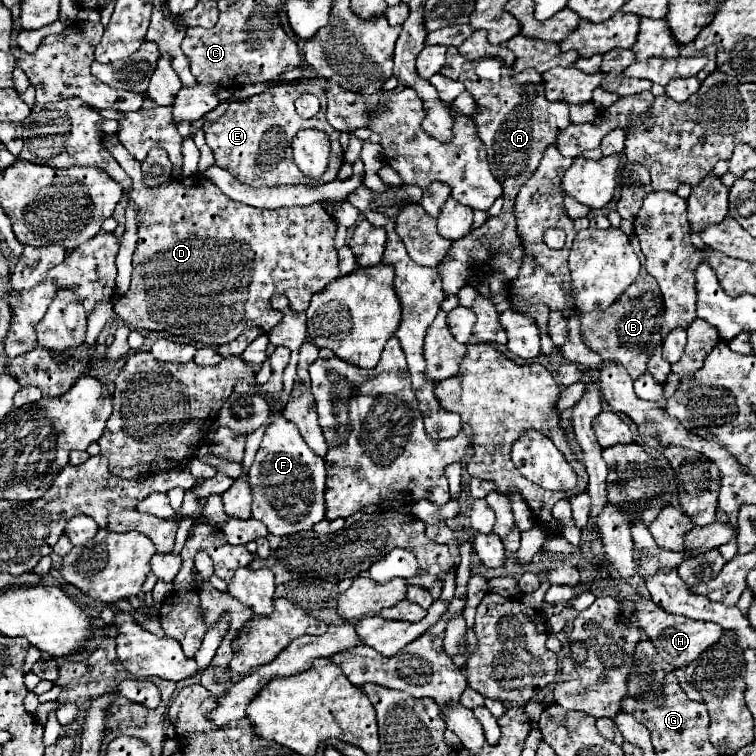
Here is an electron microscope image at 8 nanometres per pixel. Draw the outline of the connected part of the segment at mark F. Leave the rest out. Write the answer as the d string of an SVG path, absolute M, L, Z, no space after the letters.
M277 346L269 358L273 368L271 380L265 384L253 384L255 392L263 396L271 406L271 424L265 428L265 436L247 474L247 482L251 484L253 492L253 518L261 520L275 536L311 530L325 518L325 460L307 448L295 424L291 424L283 412L277 410L279 396L283 394L283 370L289 364L289 356L291 352L287 346Z

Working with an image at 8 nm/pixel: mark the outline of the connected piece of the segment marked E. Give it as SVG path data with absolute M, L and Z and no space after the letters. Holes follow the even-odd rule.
M271 88L271 90L265 90L265 92L261 92L261 94L257 94L257 96L253 96L253 98L249 98L247 102L235 102L235 100L231 100L231 104L229 104L229 108L227 108L227 112L215 122L215 124L207 124L205 126L205 140L207 140L207 146L213 150L213 156L215 156L215 164L217 166L221 166L221 168L225 168L233 178L237 178L239 182L243 182L243 184L247 184L247 186L253 186L253 188L259 188L259 186L281 186L281 184L309 184L309 186L321 186L321 184L325 184L325 182L331 182L331 180L335 180L337 178L337 172L339 172L339 168L341 168L341 164L343 164L343 148L341 148L341 144L339 144L339 132L335 132L335 128L331 128L331 124L327 124L327 118L325 118L325 112L327 112L327 98L325 98L325 92L323 90L313 90L313 94L315 96L319 96L319 100L321 100L321 114L317 114L315 118L309 118L309 120L305 120L305 118L301 118L297 112L295 112L295 106L293 106L293 102L295 102L295 98L299 96L299 94L303 94L305 90L299 90L299 88ZM301 128L321 128L323 132L327 132L329 136L331 136L331 162L329 162L329 168L327 168L327 172L325 172L325 176L321 178L321 184L319 182L311 182L309 178L305 178L303 176L303 172L295 166L295 162L293 162L293 156L291 156L291 140L293 140L293 136L301 130Z

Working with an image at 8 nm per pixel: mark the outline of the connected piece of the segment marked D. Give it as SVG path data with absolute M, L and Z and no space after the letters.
M105 134L103 138L105 148L111 152L111 156L121 164L121 168L131 176L133 184L129 190L129 198L139 206L139 242L137 242L137 250L133 254L133 276L131 276L131 286L129 292L123 294L119 300L115 300L113 308L115 314L121 316L125 320L125 324L129 324L131 328L137 330L163 330L171 336L179 336L179 342L187 342L193 344L195 348L203 348L203 346L219 346L219 344L227 344L231 340L235 340L243 330L253 328L253 326L261 326L265 332L269 332L279 320L281 320L281 312L275 310L271 306L271 296L273 294L285 294L289 298L289 306L295 312L301 312L309 306L311 296L315 292L321 292L331 280L339 278L339 268L337 268L337 250L333 244L335 238L335 228L337 222L335 218L319 204L309 204L309 206L293 206L293 208L275 208L275 210L263 210L263 208L253 208L241 202L231 200L229 196L225 196L211 180L207 180L201 174L189 176L189 178L179 178L179 180L171 180L165 184L159 184L155 188L149 188L143 184L143 176L141 176L141 164L127 152L127 148L123 148L123 144L119 144L119 138L115 134Z

